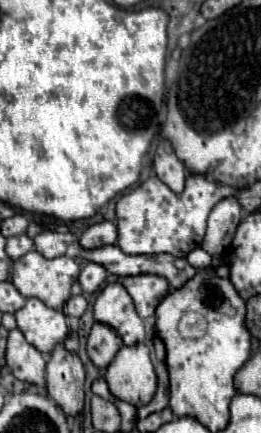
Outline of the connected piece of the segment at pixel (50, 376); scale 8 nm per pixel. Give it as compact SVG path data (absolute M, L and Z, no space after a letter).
M56 344L46 364L48 396L68 414L76 416L84 406L84 364L64 344Z

